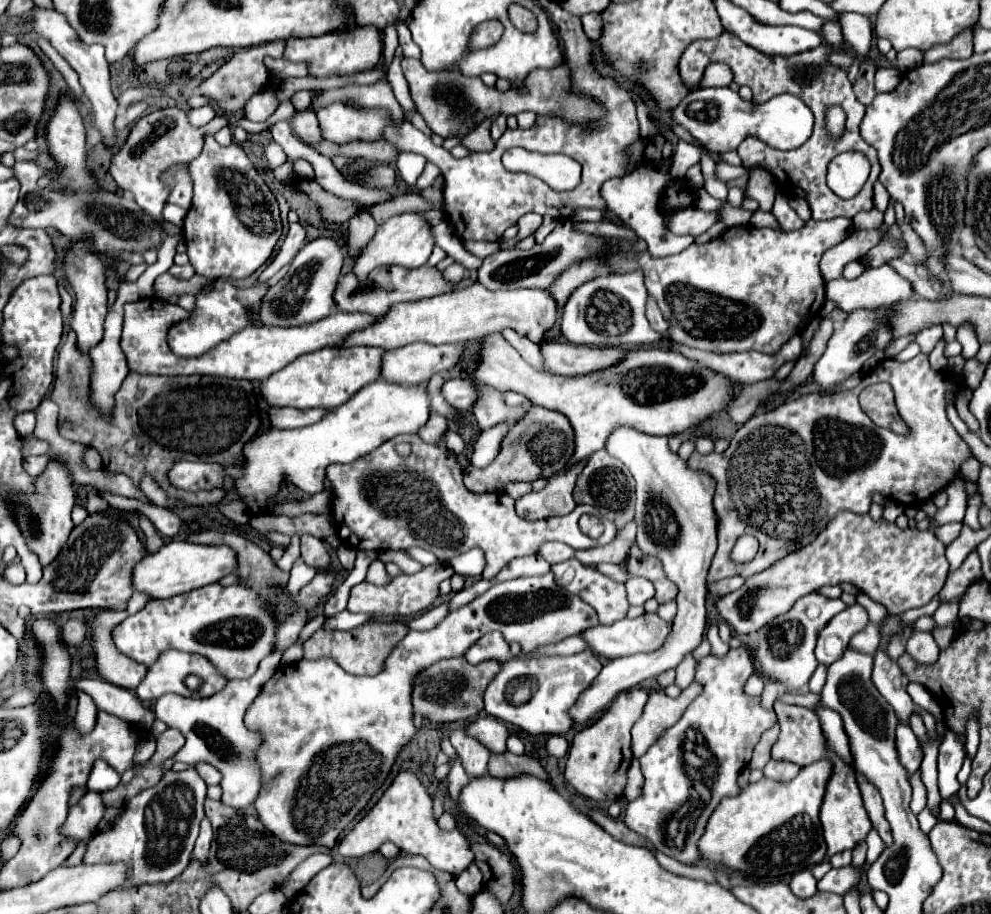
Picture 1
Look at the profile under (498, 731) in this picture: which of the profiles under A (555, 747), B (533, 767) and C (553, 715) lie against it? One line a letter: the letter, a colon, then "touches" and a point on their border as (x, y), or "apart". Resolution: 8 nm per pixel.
A: apart
B: touches (498, 754)
C: touches (496, 718)

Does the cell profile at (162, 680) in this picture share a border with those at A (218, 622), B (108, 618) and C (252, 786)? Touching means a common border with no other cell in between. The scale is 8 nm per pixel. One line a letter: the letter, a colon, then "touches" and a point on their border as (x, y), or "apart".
A: touches (195, 654)
B: touches (142, 680)
C: touches (189, 697)

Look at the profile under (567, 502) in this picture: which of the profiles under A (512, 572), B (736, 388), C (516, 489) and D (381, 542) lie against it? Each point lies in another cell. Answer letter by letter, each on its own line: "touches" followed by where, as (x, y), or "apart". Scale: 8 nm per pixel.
A: apart
B: touches (580, 460)
C: touches (523, 495)
D: touches (539, 518)

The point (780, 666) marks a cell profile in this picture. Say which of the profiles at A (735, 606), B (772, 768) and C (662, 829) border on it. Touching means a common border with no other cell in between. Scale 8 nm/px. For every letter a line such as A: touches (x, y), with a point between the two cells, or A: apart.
A: touches (784, 612)
B: apart
C: touches (753, 660)

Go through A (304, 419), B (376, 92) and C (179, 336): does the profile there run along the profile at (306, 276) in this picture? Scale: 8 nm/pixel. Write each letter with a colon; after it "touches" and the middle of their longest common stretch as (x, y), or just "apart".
A: apart
B: apart
C: touches (260, 300)

